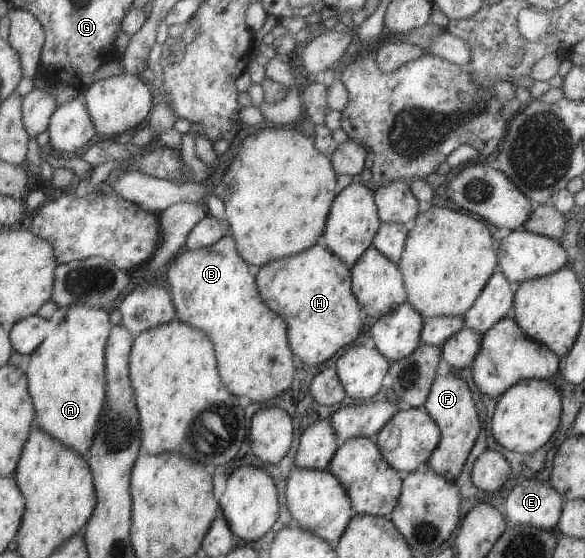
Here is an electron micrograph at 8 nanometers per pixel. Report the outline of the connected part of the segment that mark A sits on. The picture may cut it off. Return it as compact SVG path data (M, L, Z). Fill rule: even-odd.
M72 305L60 307L48 321L49 332L44 341L30 353L28 367L23 371L26 375L28 394L33 404L34 424L50 435L52 439L62 443L64 447L83 457L88 453L96 429L101 426L100 417L104 413L106 403L106 377L104 377L104 347L111 329L109 314L106 309L88 305Z

